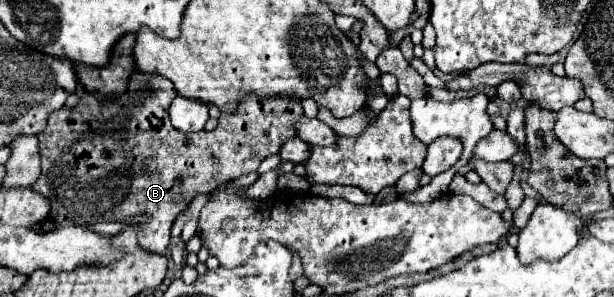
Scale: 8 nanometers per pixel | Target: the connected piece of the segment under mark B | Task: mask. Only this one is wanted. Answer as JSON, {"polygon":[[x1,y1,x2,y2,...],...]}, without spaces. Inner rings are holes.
{"polygon":[[137,70,129,80,129,90,121,98,97,100,93,94,83,94,75,108,61,108,49,116,45,132,39,134,43,172,33,190,51,202,51,218,57,226,89,226,97,222,137,224,139,244,149,252,165,254,171,240,171,226,187,210,191,200,227,180,257,170,261,160,279,154,285,140,297,136,295,122,303,116,297,98,247,96,235,114,223,112,219,116,213,132,201,130,183,136,169,120,169,106,175,96,177,92,169,80],[137,216,145,216,147,220,137,222]]}

